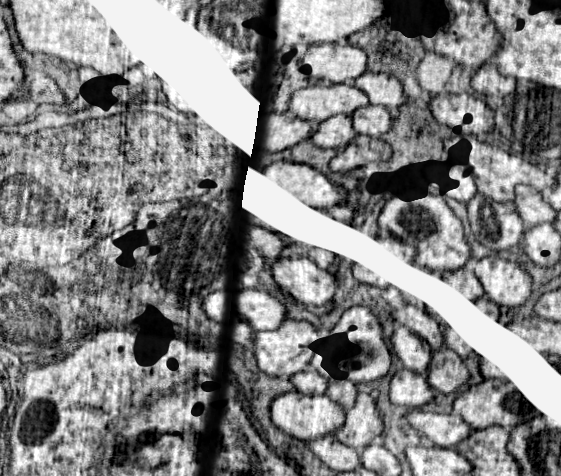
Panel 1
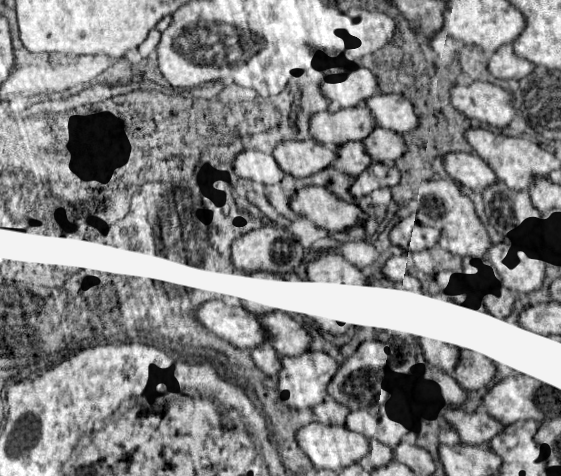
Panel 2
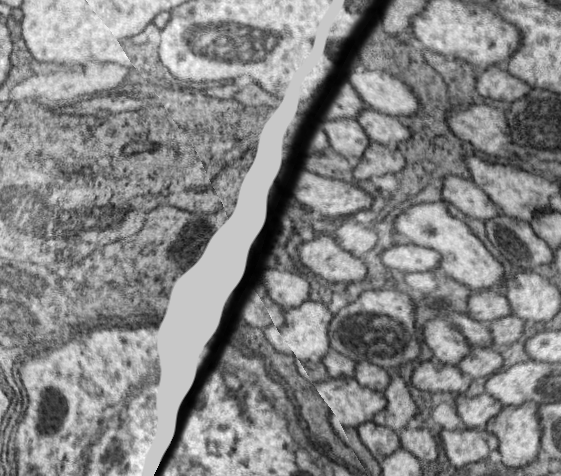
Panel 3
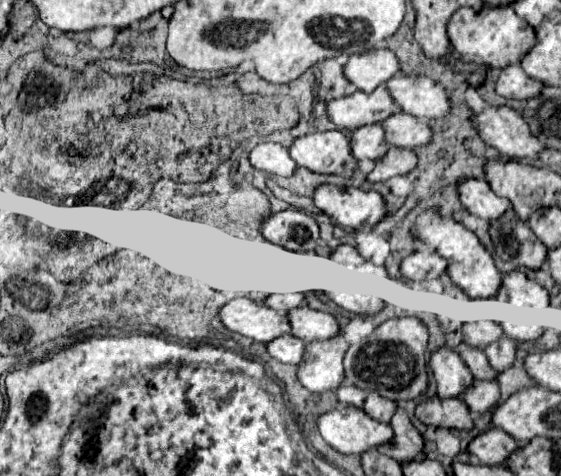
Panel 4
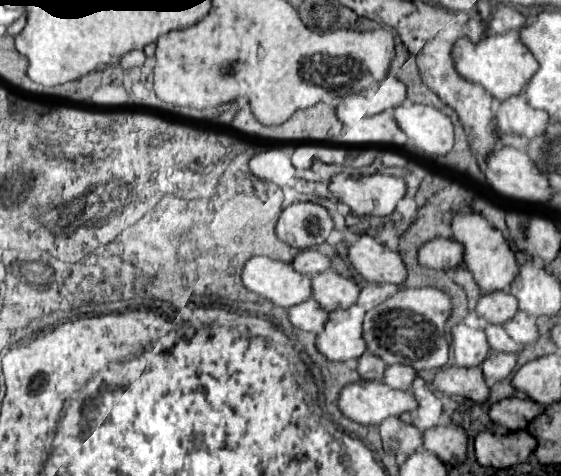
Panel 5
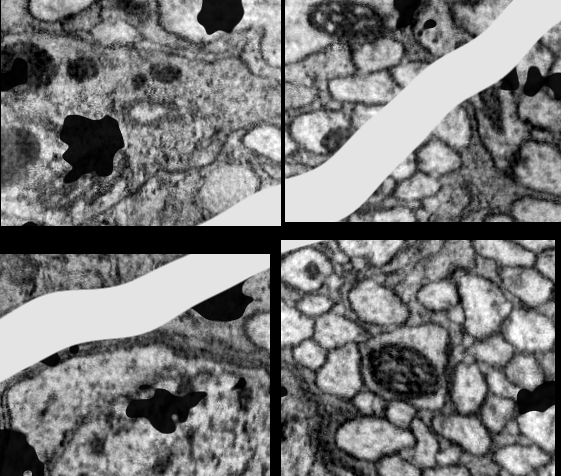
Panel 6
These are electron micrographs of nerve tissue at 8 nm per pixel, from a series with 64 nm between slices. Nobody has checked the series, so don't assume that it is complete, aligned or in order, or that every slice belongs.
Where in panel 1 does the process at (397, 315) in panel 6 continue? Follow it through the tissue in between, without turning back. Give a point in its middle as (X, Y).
(314, 286)

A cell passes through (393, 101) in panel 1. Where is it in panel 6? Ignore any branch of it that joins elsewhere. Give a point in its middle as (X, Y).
(449, 123)

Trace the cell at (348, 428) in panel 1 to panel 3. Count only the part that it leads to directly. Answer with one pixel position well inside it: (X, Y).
(401, 408)

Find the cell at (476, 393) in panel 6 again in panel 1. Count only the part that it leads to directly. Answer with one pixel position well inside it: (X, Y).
(416, 354)

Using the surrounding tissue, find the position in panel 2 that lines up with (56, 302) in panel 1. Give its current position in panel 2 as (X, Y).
(42, 320)

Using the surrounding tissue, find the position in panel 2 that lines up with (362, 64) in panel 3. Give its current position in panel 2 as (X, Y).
(389, 90)

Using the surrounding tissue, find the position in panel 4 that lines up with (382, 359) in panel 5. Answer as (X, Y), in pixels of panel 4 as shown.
(369, 394)

